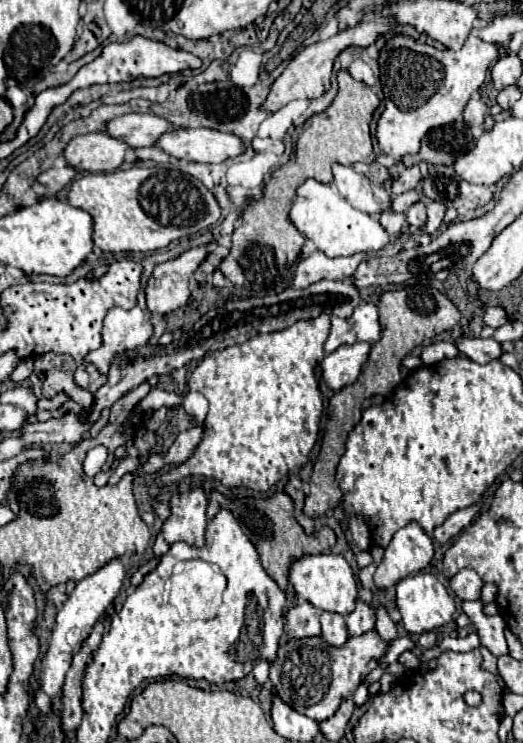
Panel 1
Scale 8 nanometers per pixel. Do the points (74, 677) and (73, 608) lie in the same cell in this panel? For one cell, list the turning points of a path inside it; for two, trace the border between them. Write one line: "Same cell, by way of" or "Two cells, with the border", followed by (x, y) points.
Two cells, with the border (62, 692), (65, 676), (68, 669), (70, 669), (73, 656), (80, 650), (84, 639), (90, 634), (95, 622), (105, 612), (108, 612)

